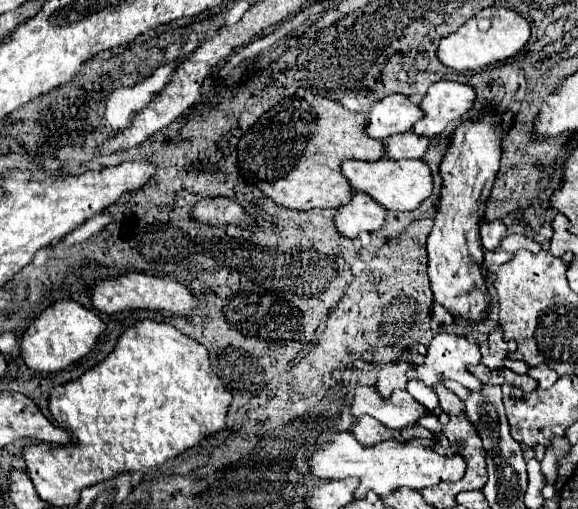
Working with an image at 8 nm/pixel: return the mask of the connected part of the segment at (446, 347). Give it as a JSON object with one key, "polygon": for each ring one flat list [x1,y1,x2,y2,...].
{"polygon":[[438,334,428,346,424,364,412,368,408,376,422,380,430,388,442,380,456,380,474,392,482,388,482,382,468,372,468,366,480,362,480,358,482,354,478,344,468,342,468,338,456,334]]}

